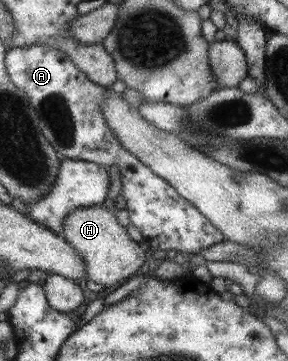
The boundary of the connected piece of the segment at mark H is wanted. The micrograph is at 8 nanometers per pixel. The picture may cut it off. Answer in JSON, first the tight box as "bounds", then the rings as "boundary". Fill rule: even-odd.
{"bounds":[60,204,146,288],"boundary":[[[104,204],[90,207],[75,207],[65,217],[60,233],[82,256],[87,271],[87,280],[96,281],[104,288],[119,281],[128,280],[146,261],[146,246],[130,238],[126,226],[122,226],[111,210]]]}

